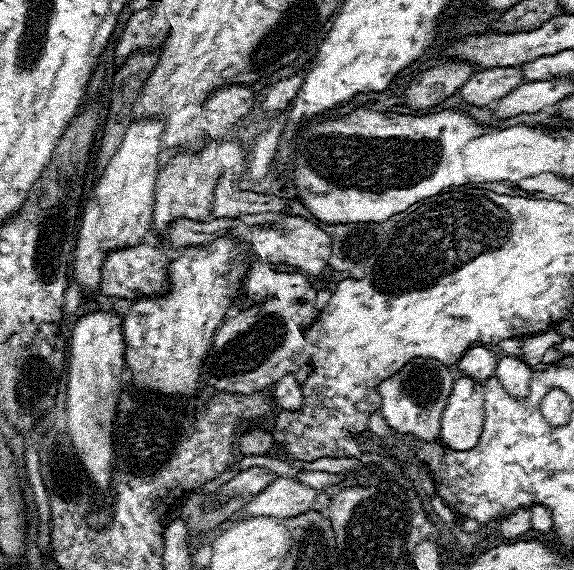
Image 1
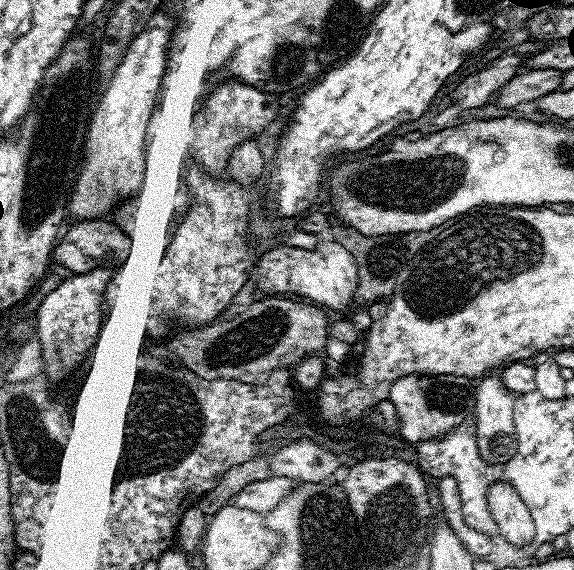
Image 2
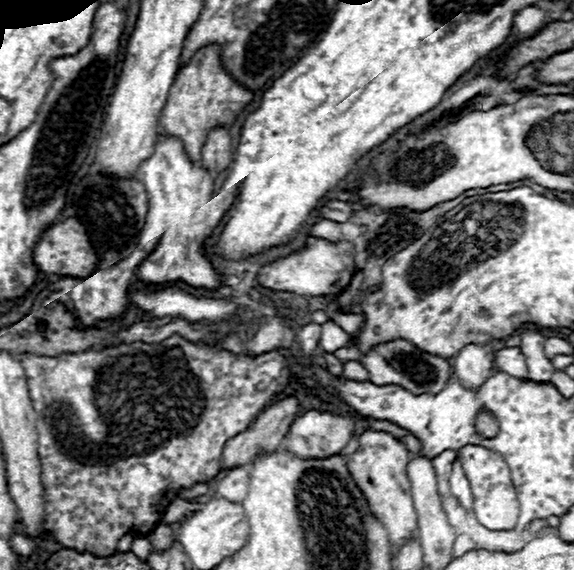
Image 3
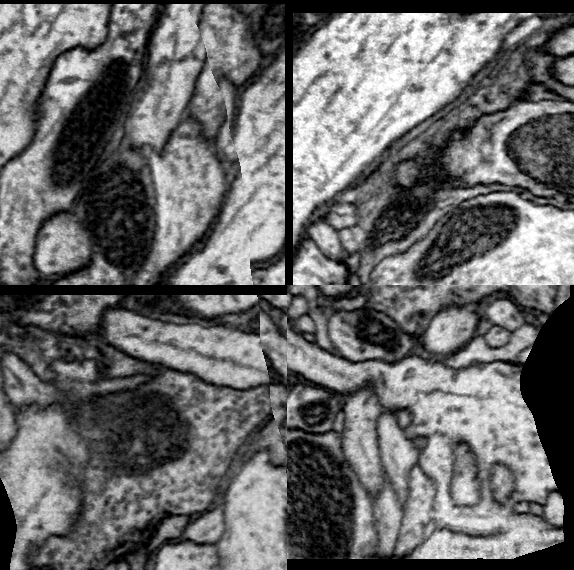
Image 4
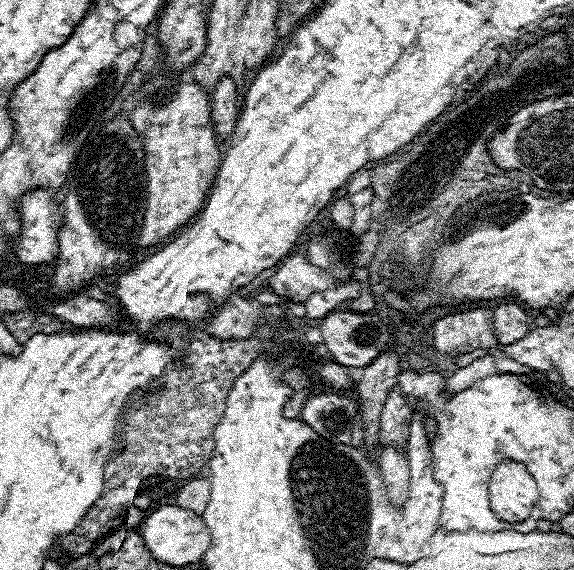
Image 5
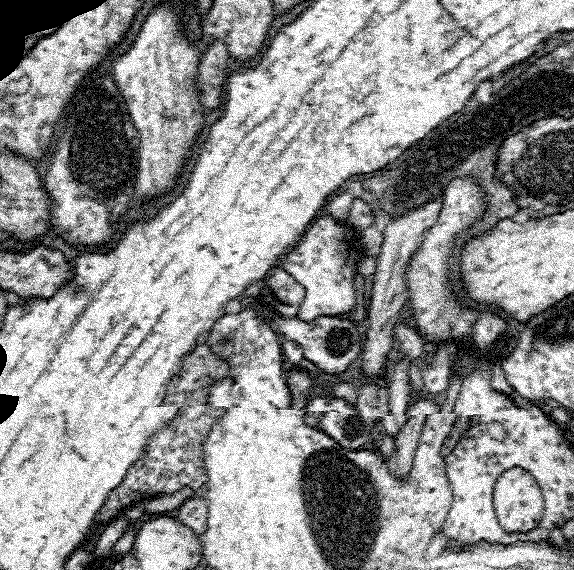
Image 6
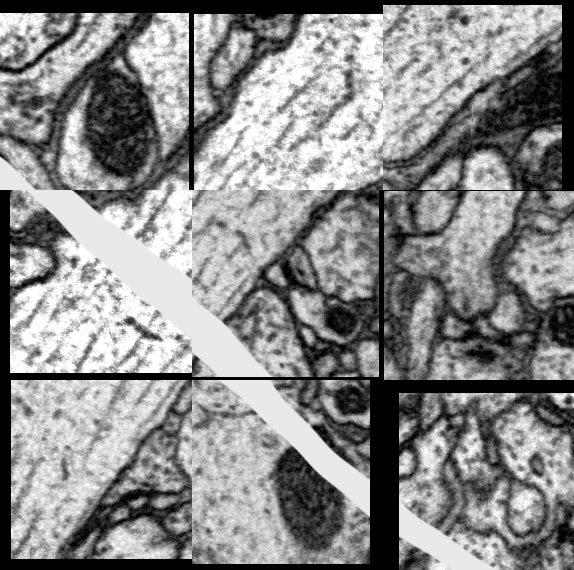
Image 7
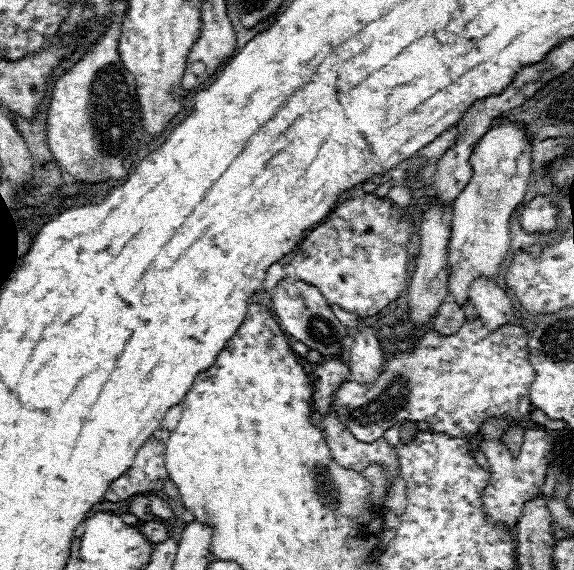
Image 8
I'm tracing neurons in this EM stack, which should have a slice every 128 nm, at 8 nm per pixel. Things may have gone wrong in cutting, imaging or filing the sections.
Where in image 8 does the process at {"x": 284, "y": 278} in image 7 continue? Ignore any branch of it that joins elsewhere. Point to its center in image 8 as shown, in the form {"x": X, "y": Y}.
{"x": 275, "y": 274}

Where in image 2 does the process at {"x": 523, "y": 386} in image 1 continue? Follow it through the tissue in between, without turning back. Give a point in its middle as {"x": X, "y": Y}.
{"x": 551, "y": 386}

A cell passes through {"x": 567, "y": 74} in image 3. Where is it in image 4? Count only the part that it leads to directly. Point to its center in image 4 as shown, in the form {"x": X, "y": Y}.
{"x": 572, "y": 70}

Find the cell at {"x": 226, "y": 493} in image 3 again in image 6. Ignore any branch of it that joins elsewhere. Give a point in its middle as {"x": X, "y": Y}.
{"x": 195, "y": 512}

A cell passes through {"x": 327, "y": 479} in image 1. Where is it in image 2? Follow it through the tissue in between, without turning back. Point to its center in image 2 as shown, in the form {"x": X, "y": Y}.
{"x": 307, "y": 462}

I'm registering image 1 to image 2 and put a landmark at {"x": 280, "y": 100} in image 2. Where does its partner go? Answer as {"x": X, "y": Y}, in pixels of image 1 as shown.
{"x": 258, "y": 80}

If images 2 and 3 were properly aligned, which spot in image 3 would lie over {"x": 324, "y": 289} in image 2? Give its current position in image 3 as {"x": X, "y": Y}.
{"x": 320, "y": 275}

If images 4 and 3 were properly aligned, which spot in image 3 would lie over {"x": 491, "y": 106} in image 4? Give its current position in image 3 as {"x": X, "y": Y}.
{"x": 504, "y": 100}

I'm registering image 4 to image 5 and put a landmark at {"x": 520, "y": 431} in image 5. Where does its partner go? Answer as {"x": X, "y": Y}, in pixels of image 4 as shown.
{"x": 508, "y": 416}

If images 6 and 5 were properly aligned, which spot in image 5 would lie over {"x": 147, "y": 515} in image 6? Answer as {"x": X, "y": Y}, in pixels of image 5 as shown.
{"x": 139, "y": 502}

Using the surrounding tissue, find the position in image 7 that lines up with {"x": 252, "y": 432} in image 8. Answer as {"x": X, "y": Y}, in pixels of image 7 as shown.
{"x": 232, "y": 435}

